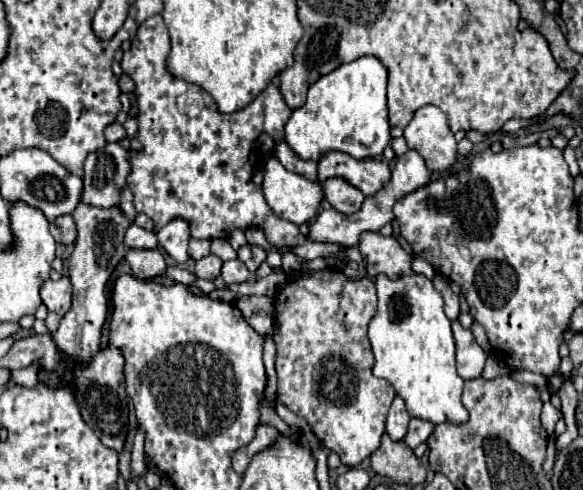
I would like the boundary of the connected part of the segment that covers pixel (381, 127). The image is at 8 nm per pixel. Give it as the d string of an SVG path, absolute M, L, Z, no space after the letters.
M375 57L339 65L309 87L305 105L295 109L285 125L285 143L289 143L295 155L305 161L319 161L327 151L341 151L353 159L381 155L391 141L385 87L387 69Z

